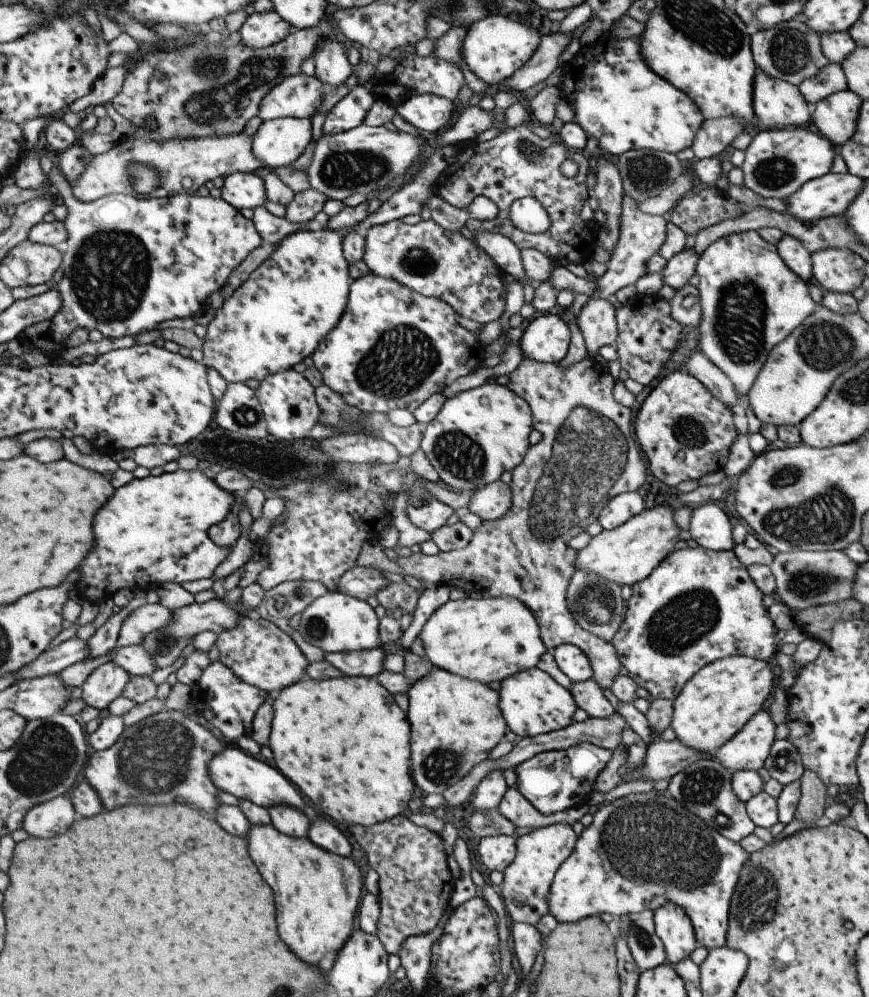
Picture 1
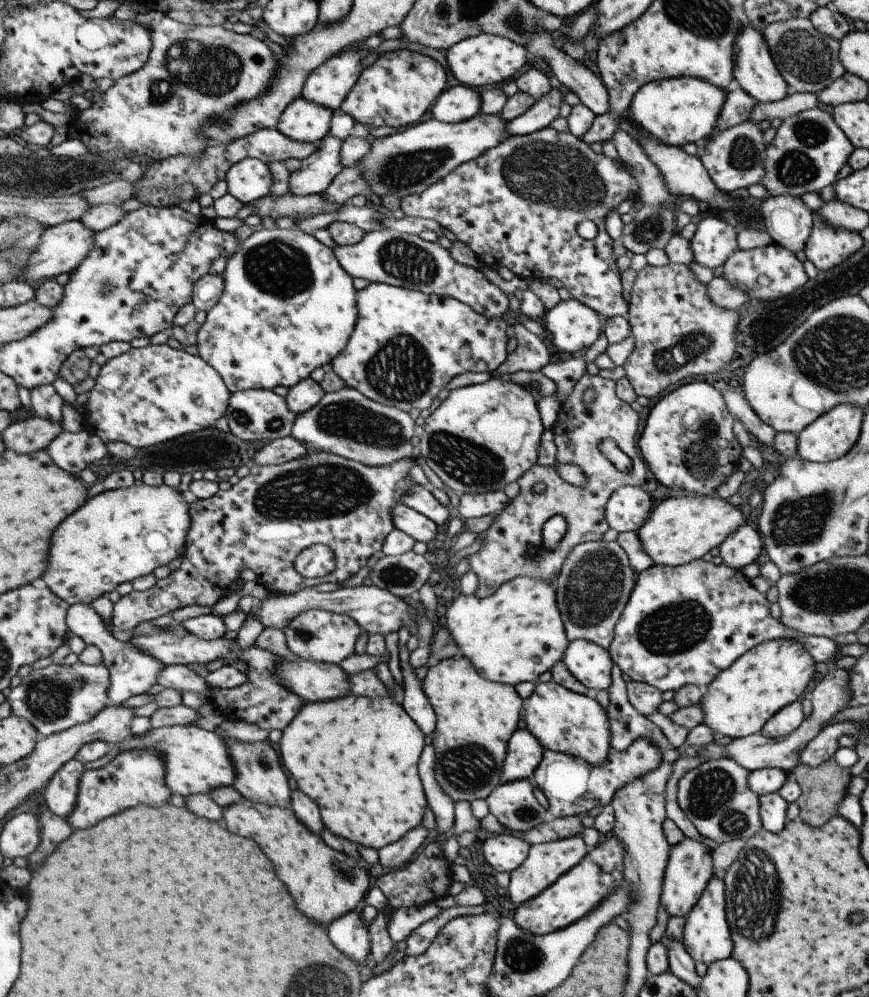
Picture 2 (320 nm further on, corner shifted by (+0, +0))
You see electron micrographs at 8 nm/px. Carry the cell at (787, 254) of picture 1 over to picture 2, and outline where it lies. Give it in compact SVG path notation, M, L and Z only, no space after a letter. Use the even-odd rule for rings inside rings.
M793 195L767 196L758 209L772 242L792 253L802 250L812 227L812 213L799 196Z

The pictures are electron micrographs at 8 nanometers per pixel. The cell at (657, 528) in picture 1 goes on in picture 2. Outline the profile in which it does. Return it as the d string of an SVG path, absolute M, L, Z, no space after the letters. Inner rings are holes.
M717 496L671 497L653 507L635 532L653 563L677 566L700 559L711 548L718 548L726 536L740 526L752 523L752 518L744 518L738 507Z

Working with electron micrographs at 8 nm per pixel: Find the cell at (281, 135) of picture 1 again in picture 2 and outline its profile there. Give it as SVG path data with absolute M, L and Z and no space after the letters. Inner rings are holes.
M301 97L284 112L277 129L293 140L312 143L329 134L332 116L330 108Z

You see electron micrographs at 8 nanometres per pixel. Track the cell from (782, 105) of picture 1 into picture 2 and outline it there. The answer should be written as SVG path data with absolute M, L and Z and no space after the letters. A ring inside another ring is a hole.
M751 23L741 24L733 45L734 59L732 78L737 80L741 89L759 103L770 103L783 99L787 95L787 83L777 70L769 52L764 36Z

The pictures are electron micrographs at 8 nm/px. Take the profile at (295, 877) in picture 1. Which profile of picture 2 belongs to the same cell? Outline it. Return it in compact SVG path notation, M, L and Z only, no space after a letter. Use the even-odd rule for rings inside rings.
M243 799L224 808L224 820L231 832L249 834L265 848L265 852L269 852L269 858L277 864L277 872L281 872L281 880L285 880L289 892L297 896L301 912L311 920L317 920L317 924L328 925L333 919L355 910L357 902L365 896L369 888L367 874L363 870L357 872L357 864L345 853L329 848L291 807Z

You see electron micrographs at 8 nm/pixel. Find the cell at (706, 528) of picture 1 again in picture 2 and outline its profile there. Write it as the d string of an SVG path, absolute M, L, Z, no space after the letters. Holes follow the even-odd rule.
M752 523L740 526L726 536L718 550L723 564L735 570L740 570L756 559L763 559L762 542Z

